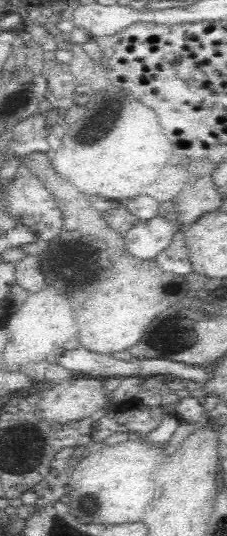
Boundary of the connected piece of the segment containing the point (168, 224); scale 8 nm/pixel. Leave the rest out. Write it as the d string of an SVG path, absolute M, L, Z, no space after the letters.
M164 213L156 215L154 218L138 221L132 230L123 234L123 243L126 244L126 250L131 256L138 260L153 260L161 252L164 252L172 242L177 229Z

